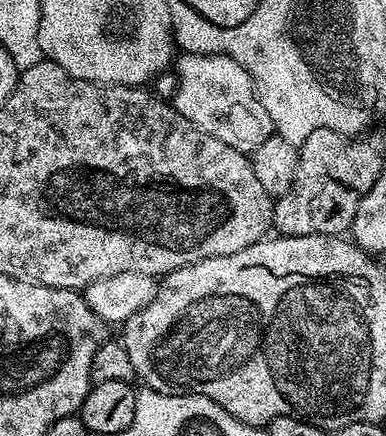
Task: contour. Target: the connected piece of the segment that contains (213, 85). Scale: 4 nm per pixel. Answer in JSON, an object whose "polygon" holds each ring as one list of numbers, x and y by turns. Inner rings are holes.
{"polygon":[[181,53,175,61,175,76,177,87,171,98,173,108,207,135,246,155,251,155,259,143,274,136,273,120,267,107,263,107,257,86,235,58,211,53]]}

